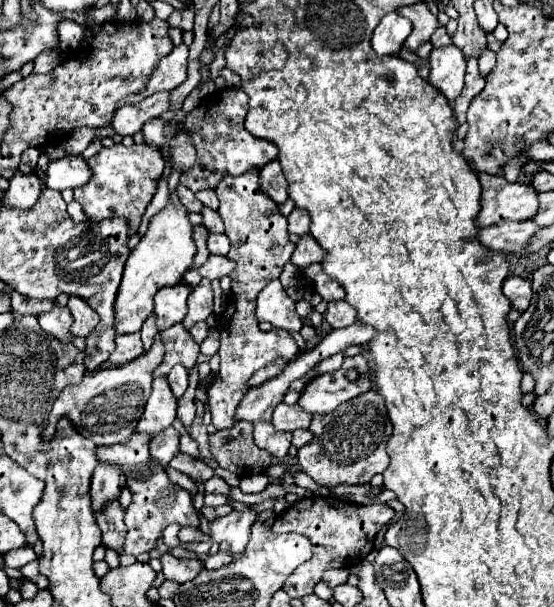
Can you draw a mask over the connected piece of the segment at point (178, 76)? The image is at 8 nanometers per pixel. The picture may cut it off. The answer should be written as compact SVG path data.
M178 45L178 47L174 47L174 51L168 57L164 57L156 65L156 69L154 69L154 73L150 77L148 89L144 89L142 93L136 95L129 95L118 103L117 109L124 105L138 103L154 94L154 91L172 91L172 89L176 89L178 85L182 85L186 81L186 77L188 77L186 69L188 69L188 47Z

